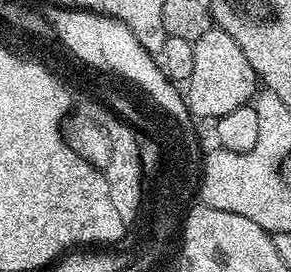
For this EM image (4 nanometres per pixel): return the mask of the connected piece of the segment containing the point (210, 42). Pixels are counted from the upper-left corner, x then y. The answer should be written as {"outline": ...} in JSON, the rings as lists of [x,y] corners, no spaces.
{"outline":[[[215,25],[194,44],[193,77],[185,84],[185,98],[191,115],[199,121],[214,121],[225,113],[233,113],[233,109],[248,106],[257,91],[257,78],[237,41]]]}

